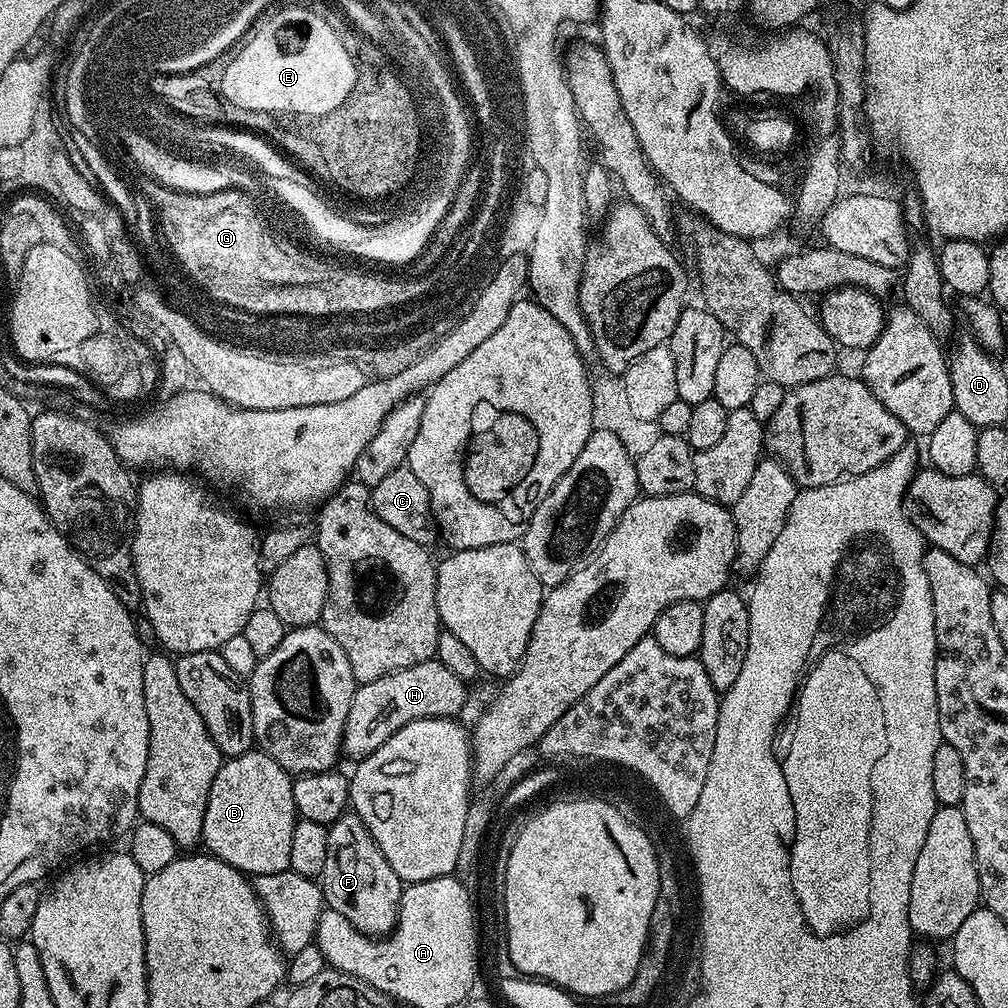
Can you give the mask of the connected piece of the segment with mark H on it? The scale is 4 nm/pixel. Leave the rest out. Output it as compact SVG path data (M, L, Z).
M433 658L426 662L418 662L414 666L406 666L402 670L394 670L390 674L382 674L382 678L374 678L374 682L366 682L357 687L354 698L350 702L350 714L346 714L346 726L344 727L344 743L342 752L345 757L353 756L353 761L365 760L390 734L398 734L402 726L406 726L415 720L422 718L438 718L447 716L449 718L459 717L460 711L464 708L464 703L468 700L466 681L458 678L458 674L453 674L442 666L439 660Z

